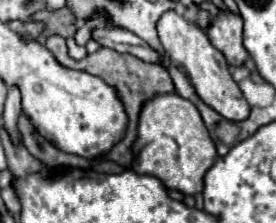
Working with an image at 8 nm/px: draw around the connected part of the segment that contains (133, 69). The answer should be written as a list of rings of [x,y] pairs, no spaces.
[[[52,35],[46,39],[44,43],[52,53],[54,57],[64,65],[64,67],[70,67],[70,69],[80,69],[80,71],[88,71],[92,75],[98,75],[102,77],[108,85],[116,87],[118,89],[118,95],[120,99],[124,101],[124,107],[126,107],[126,113],[128,113],[128,131],[126,131],[126,137],[114,145],[114,149],[104,157],[104,159],[112,159],[120,165],[132,165],[134,161],[134,153],[132,153],[132,145],[136,143],[136,131],[138,131],[138,117],[140,117],[140,111],[142,111],[142,105],[156,97],[156,95],[162,95],[162,93],[174,93],[174,83],[172,83],[172,77],[168,75],[168,71],[156,63],[146,63],[134,55],[128,55],[128,53],[118,53],[118,51],[112,51],[112,49],[98,49],[96,53],[90,53],[86,55],[84,59],[76,61],[68,55],[68,49],[66,49],[66,41],[64,37],[60,35]]]

